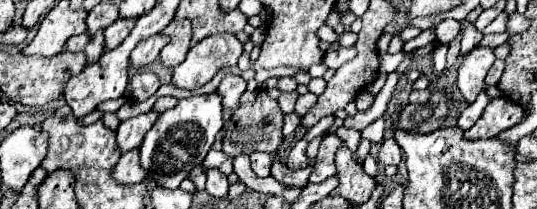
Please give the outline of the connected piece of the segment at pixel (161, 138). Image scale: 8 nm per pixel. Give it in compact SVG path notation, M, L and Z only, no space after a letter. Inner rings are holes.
M217 93L179 99L179 103L173 109L161 113L155 125L147 131L139 147L141 167L159 187L177 189L179 183L189 175L189 171L195 169L205 159L221 127L223 127L221 97Z

